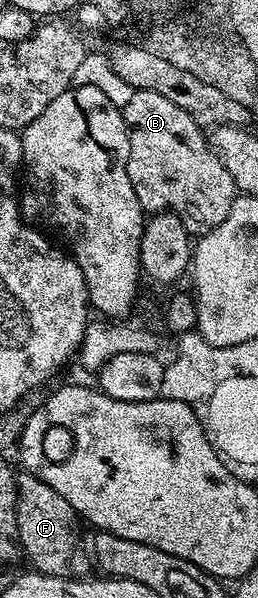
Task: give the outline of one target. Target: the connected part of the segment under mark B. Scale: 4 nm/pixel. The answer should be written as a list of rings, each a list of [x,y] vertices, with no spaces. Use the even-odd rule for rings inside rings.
[[[135,90],[132,98],[128,98],[121,110],[128,138],[126,169],[143,213],[173,212],[186,221],[187,229],[198,228],[199,233],[211,232],[216,226],[220,226],[220,222],[224,222],[224,218],[228,216],[228,210],[232,210],[236,189],[232,174],[228,174],[224,162],[210,147],[202,125],[196,123],[188,114],[184,114],[180,106],[168,102],[168,98],[161,94],[152,94],[152,90]]]

